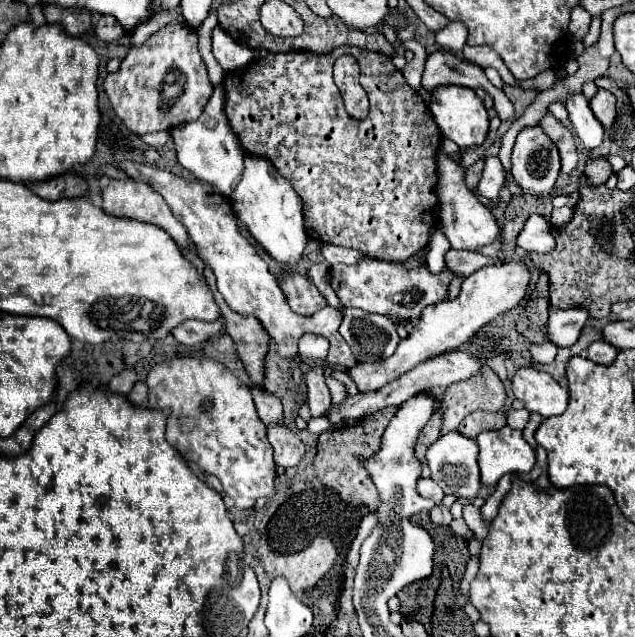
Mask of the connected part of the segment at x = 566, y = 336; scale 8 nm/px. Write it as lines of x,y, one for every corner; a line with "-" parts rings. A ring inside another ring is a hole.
551,310
547,322
547,338
557,348
573,346
579,338
583,324
587,322
589,314
585,310

